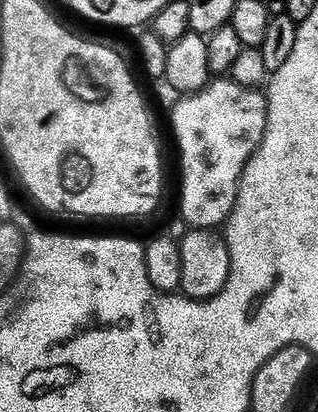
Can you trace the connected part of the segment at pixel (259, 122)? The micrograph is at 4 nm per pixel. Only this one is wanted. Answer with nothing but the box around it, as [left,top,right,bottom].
[170,78,268,230]

